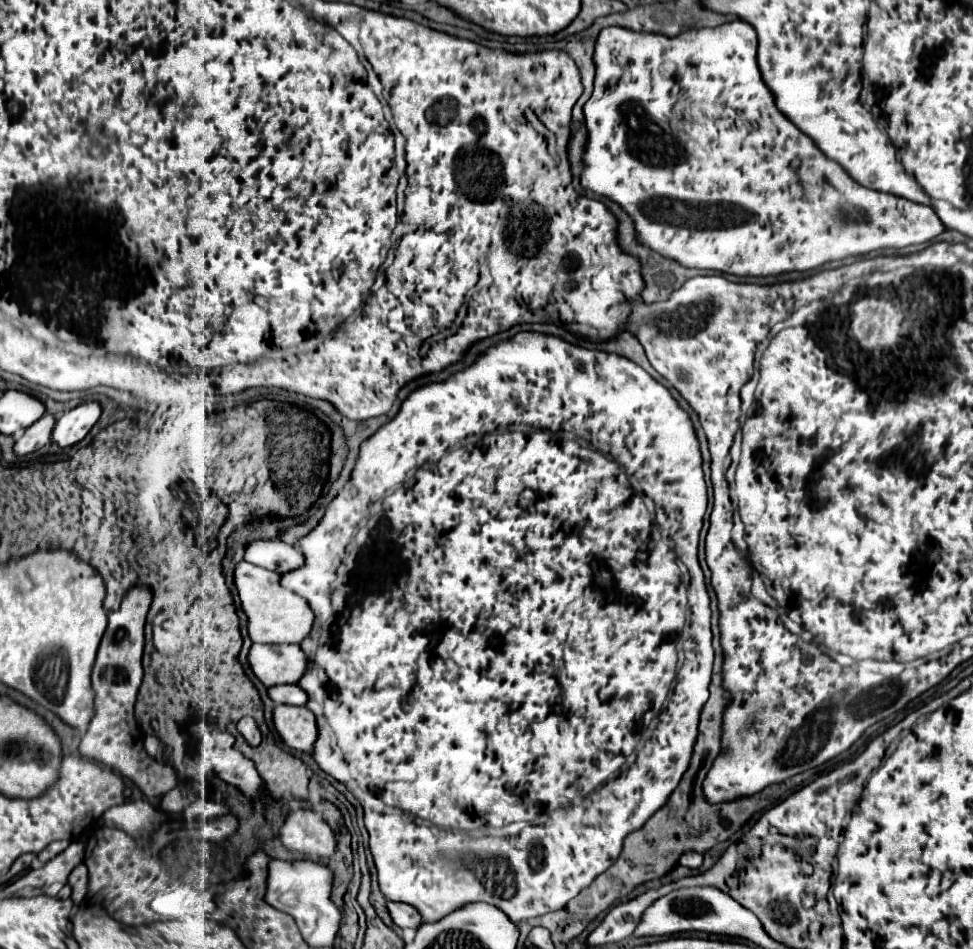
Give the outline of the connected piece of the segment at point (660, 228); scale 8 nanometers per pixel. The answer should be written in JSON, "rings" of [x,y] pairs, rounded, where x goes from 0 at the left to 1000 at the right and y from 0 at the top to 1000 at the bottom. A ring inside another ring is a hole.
{"rings":[[[765,21],[746,23],[736,30],[705,32],[703,36],[697,36],[693,40],[666,36],[666,34],[650,34],[637,27],[621,30],[610,51],[610,67],[613,67],[610,97],[600,112],[600,129],[604,137],[604,148],[598,164],[598,183],[596,183],[596,194],[600,202],[610,202],[633,213],[650,230],[656,257],[666,259],[668,263],[676,266],[682,272],[695,274],[703,282],[736,285],[758,293],[830,287],[843,282],[849,276],[859,276],[874,270],[888,270],[892,266],[906,263],[906,261],[929,261],[935,257],[950,257],[972,242],[956,217],[941,215],[931,209],[923,209],[919,204],[909,204],[888,198],[880,190],[876,190],[863,173],[849,166],[839,156],[839,152],[798,114],[795,101],[785,89],[783,78],[779,74],[777,48],[779,48],[777,34]]]}

